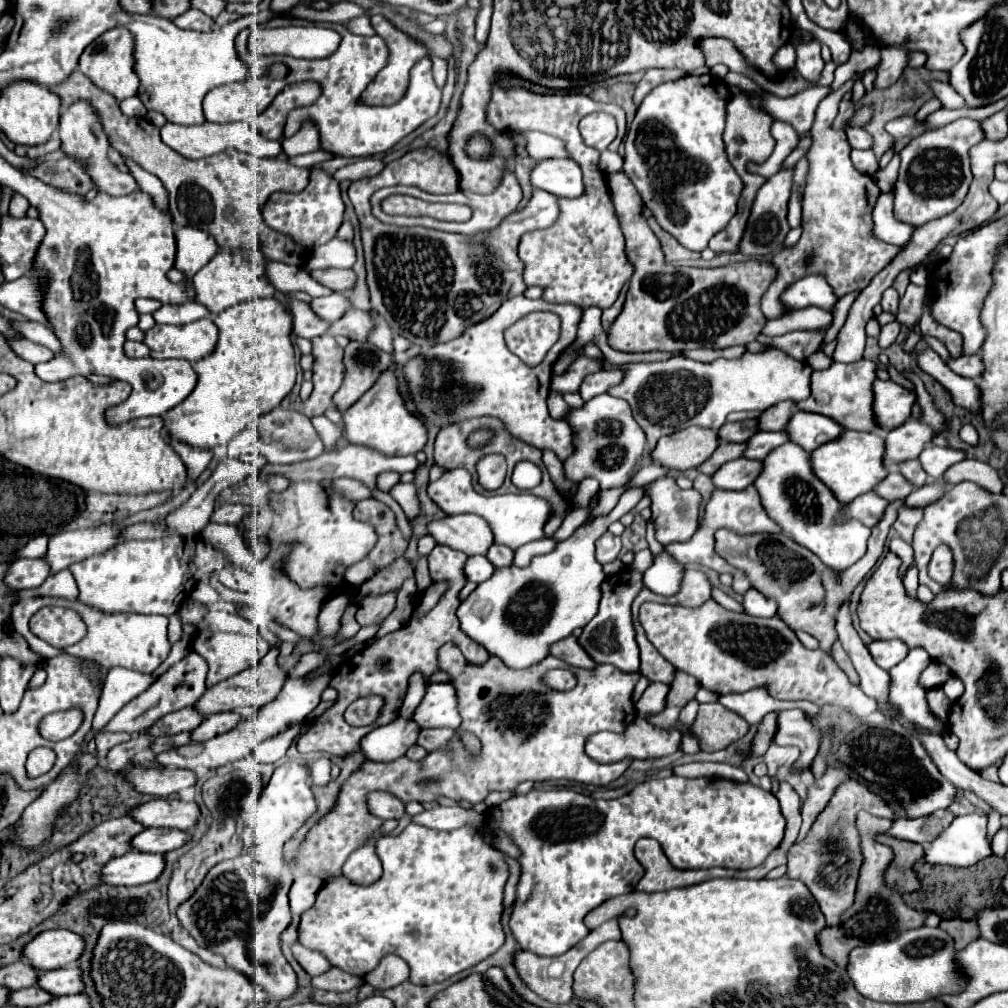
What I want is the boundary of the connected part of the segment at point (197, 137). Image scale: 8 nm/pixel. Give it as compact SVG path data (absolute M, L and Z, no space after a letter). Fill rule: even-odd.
M166 122L160 128L160 136L162 136L164 144L168 144L172 150L176 150L178 154L182 154L186 158L192 158L192 160L218 154L218 152L222 152L226 148L236 148L236 150L254 154L258 158L272 158L272 156L280 156L284 152L282 144L278 140L266 140L254 126L250 126L246 122L234 122L234 124L206 122L204 126L180 126L180 124Z

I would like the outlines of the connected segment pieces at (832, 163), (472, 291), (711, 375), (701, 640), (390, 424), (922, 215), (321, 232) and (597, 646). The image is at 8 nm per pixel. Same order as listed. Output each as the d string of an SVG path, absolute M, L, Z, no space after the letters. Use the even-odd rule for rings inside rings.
M859 72L854 75L848 82L841 86L837 91L828 94L820 104L818 104L818 110L816 110L816 118L814 118L814 124L810 128L810 136L812 136L812 144L806 152L806 158L808 158L808 176L806 176L806 186L804 186L804 202L802 202L802 236L798 240L798 244L794 246L786 246L782 252L778 252L774 258L772 258L772 266L776 268L776 278L772 280L772 284L768 286L768 290L764 292L762 300L760 300L760 310L766 318L778 318L782 316L784 308L780 308L780 294L784 292L786 286L790 286L794 280L802 278L802 276L808 276L812 272L820 272L826 276L828 284L832 286L834 294L838 296L844 296L856 288L866 288L868 282L872 280L872 276L876 272L880 272L888 260L892 260L892 256L896 256L898 248L896 246L890 246L890 244L884 244L880 240L876 240L870 230L872 230L872 208L878 200L878 186L876 182L866 176L866 174L860 174L852 162L850 162L850 152L852 148L848 146L846 142L846 134L844 130L834 130L832 128L832 122L834 118L838 116L838 104L845 93L852 91L856 78L863 78L864 72Z
M418 148L406 152L394 162L388 162L380 174L360 178L348 188L350 202L354 204L360 222L370 304L390 324L394 334L400 334L412 344L424 348L438 342L448 342L460 336L466 326L478 324L492 316L504 298L518 296L526 290L522 280L524 264L516 254L516 246L524 232L554 224L558 218L556 196L534 188L526 206L508 216L508 222L504 222L500 228L480 232L480 236L464 236L422 226L398 228L378 222L370 212L370 196L378 188L396 184L417 186L432 194L450 194L459 189L460 183L448 152Z
M588 344L584 356L598 360L600 368L624 368L624 380L612 388L608 394L624 398L638 426L648 438L648 448L652 450L658 438L684 430L688 426L702 426L718 430L730 412L764 412L766 408L784 400L804 400L810 396L810 374L812 368L804 360L796 360L790 354L766 346L762 352L744 352L744 356L726 360L718 358L710 364L696 362L684 354L674 354L668 360L658 362L632 362L632 364L610 364L602 358L602 352Z
M706 600L700 608L656 602L640 607L640 624L654 648L672 664L694 676L702 688L716 694L738 694L764 686L776 700L810 700L816 706L840 706L858 720L878 710L876 700L860 692L822 650L806 650L796 634L778 618L752 618Z
M394 366L380 376L380 380L352 406L344 412L344 438L350 444L372 448L384 456L408 456L416 454L426 444L426 428L424 424L412 416L404 408L404 400L398 392L396 378L394 378Z
M958 118L938 130L930 130L910 140L900 150L900 172L894 184L894 214L906 224L926 224L934 218L946 216L958 208L968 192L972 174L968 162L968 148L984 138L980 124L970 118Z
M312 170L310 174L310 182L308 186L304 188L304 192L296 192L296 194L288 194L288 192L274 192L268 202L264 204L262 210L262 216L264 216L264 222L296 240L296 244L302 244L304 248L318 248L326 242L330 242L332 238L336 238L336 232L342 224L342 214L344 214L344 204L342 204L342 198L340 198L340 188L338 188L338 182L326 174L324 170Z
M622 568L618 574L612 574L602 584L602 600L598 614L584 626L578 642L588 652L588 656L594 662L606 662L614 664L616 668L624 672L638 672L640 670L640 656L638 656L638 644L634 640L634 626L632 626L632 614L630 606L636 594L642 588L642 574Z

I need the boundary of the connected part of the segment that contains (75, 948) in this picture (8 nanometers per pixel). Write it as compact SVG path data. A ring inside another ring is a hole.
M46 930L24 944L22 958L26 958L38 972L44 972L76 962L82 950L82 936L70 930Z

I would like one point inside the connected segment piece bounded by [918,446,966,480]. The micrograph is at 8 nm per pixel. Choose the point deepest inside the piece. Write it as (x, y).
(935, 461)

